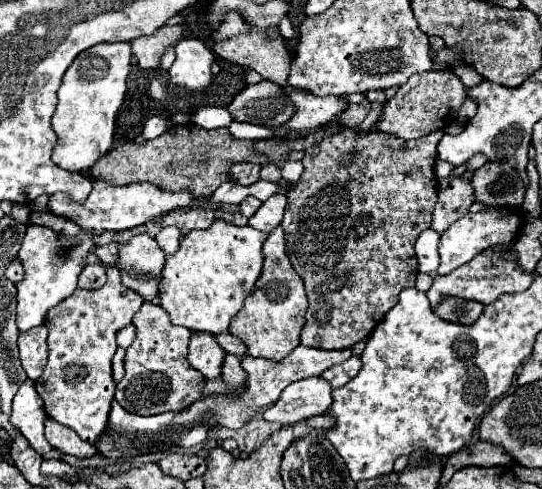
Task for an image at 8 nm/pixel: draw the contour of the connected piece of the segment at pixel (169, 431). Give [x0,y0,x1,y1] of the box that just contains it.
[97,346,353,460]

